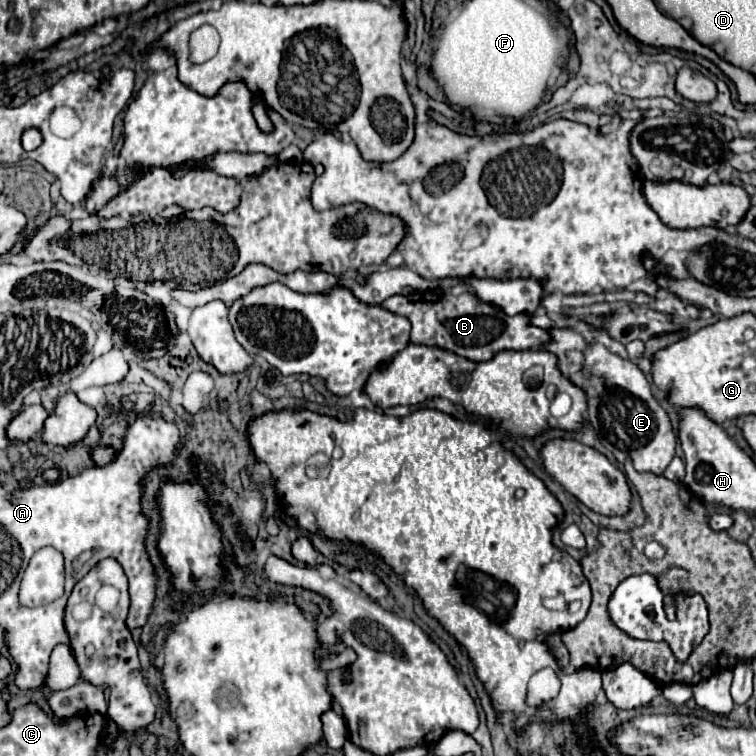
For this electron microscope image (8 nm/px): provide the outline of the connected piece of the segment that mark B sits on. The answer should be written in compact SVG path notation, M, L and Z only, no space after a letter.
M443 294L435 302L423 302L423 300L413 302L409 296L393 296L385 300L385 308L409 318L413 326L411 342L437 346L475 362L491 360L501 350L537 348L539 344L549 340L545 330L529 324L527 314L505 316L503 312L497 312L497 308L489 308L489 304L481 304L479 300L473 300L473 296L469 294L461 294L461 296Z

